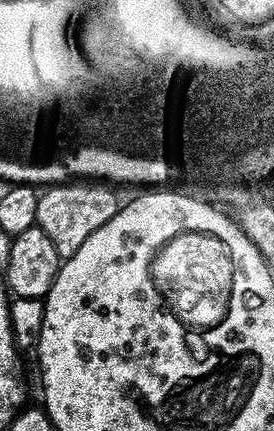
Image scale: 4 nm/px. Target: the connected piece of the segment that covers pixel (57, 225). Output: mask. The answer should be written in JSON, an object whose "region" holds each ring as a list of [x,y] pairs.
{"region":[[[59,182],[54,186],[48,187],[40,195],[37,204],[37,218],[35,223],[45,234],[49,234],[53,246],[57,246],[57,254],[61,258],[66,258],[77,254],[81,250],[85,238],[93,234],[93,230],[101,230],[113,214],[117,214],[121,207],[121,199],[111,188],[106,188],[106,183],[93,182],[97,184],[67,184]]]}

